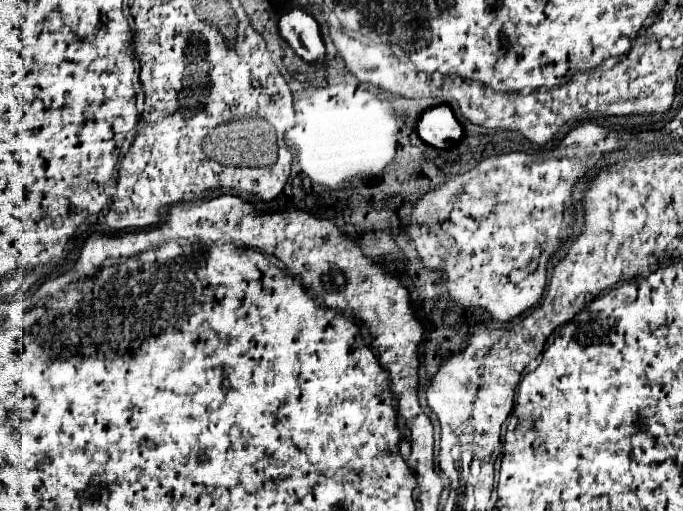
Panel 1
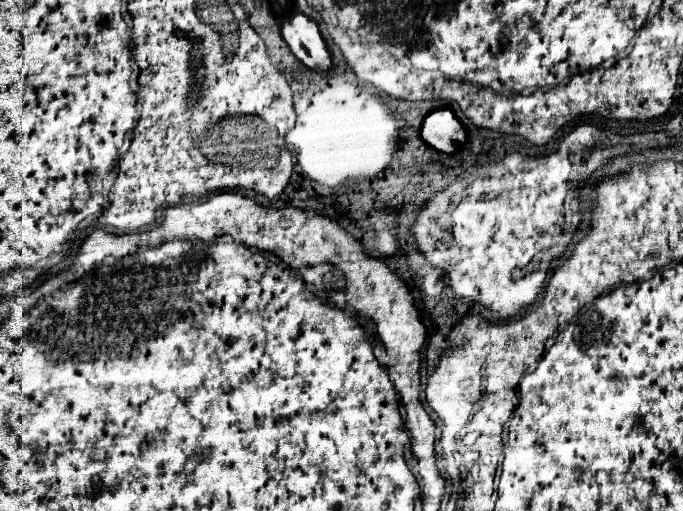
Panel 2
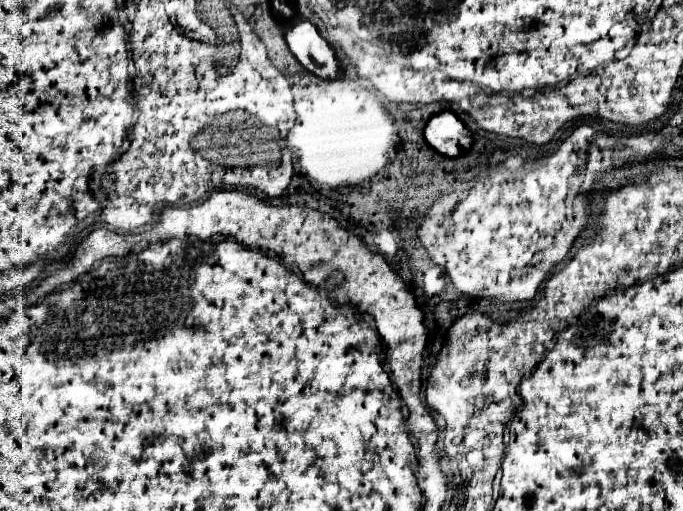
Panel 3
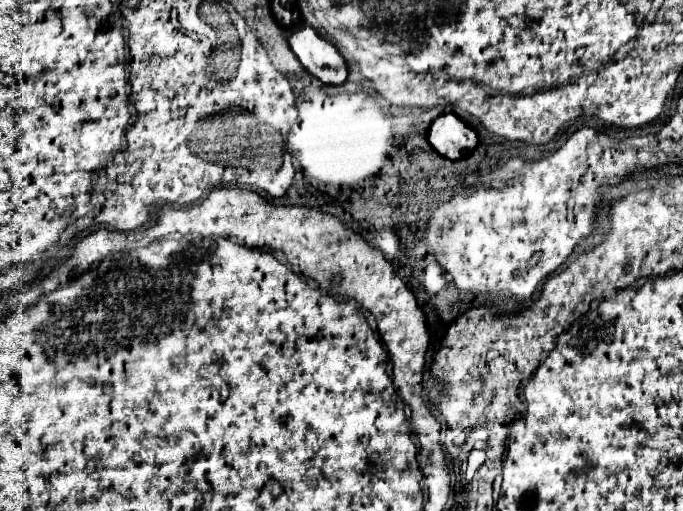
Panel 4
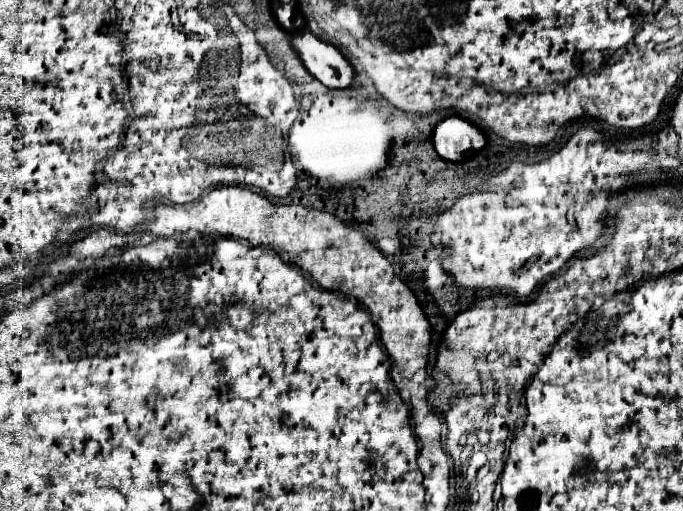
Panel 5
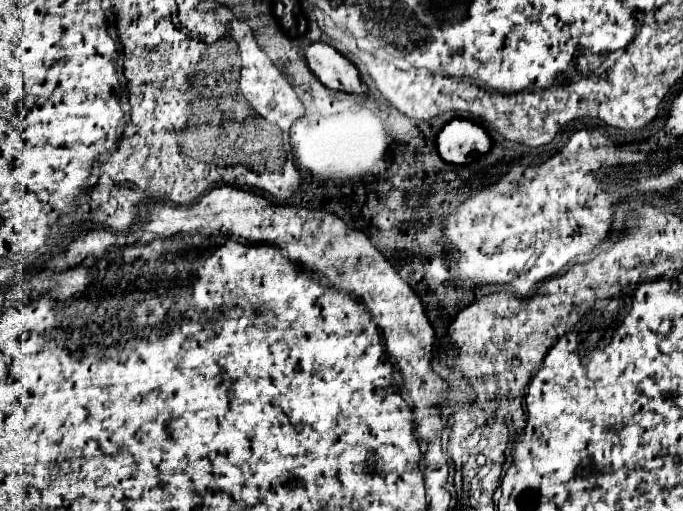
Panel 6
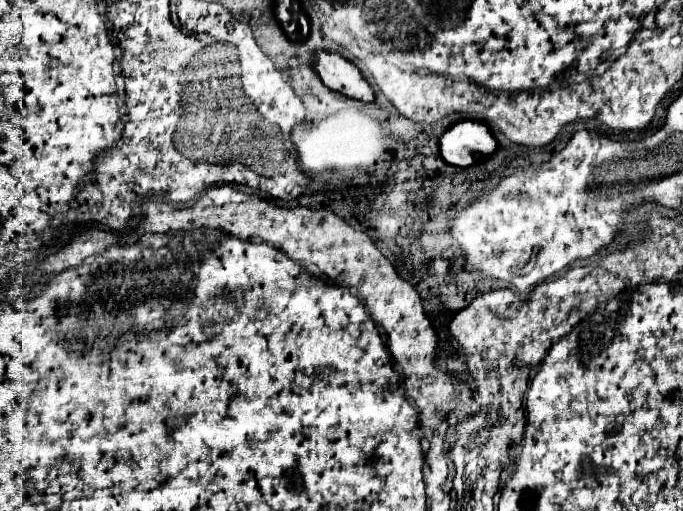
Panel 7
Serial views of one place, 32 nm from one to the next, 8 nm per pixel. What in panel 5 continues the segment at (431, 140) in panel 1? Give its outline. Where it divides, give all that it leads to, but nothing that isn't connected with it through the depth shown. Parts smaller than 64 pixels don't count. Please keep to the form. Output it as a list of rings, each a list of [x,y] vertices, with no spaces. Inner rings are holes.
[[[446,116],[434,126],[432,144],[444,160],[460,162],[472,158],[480,148],[484,148],[486,138],[470,122],[458,116]]]

